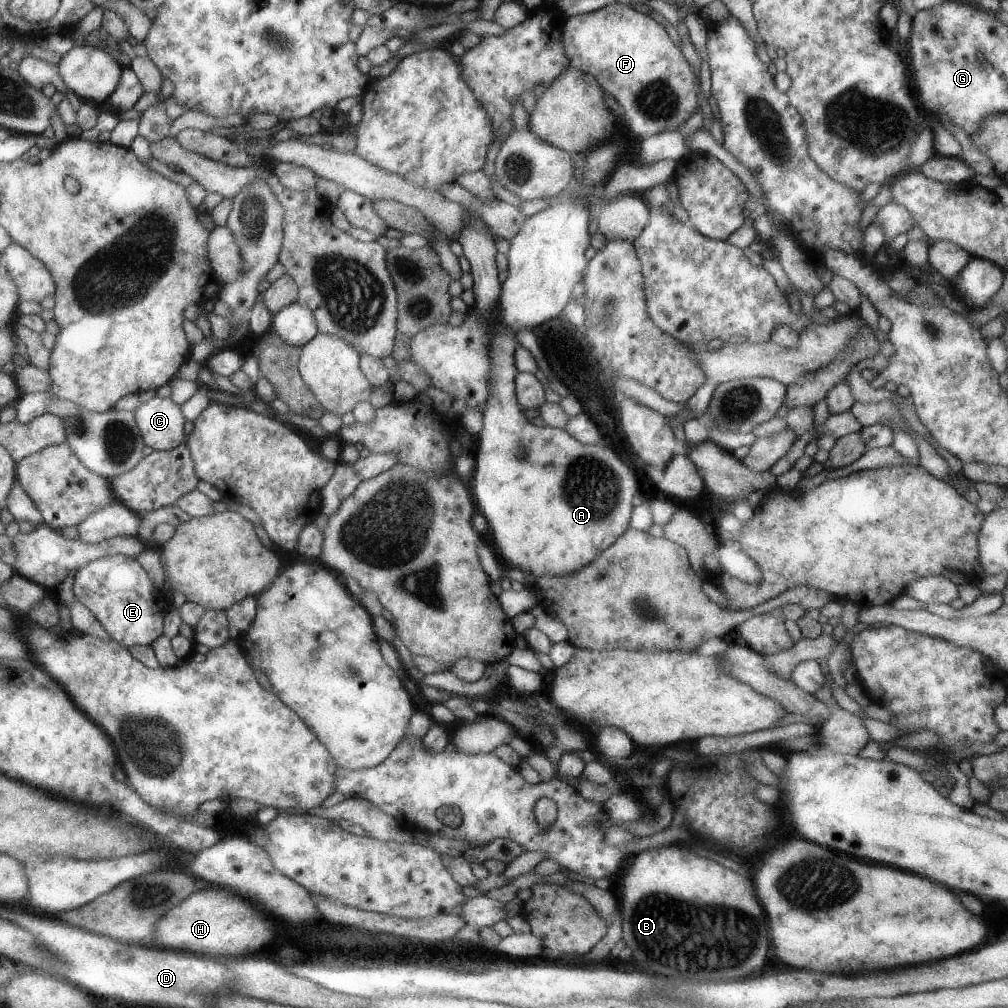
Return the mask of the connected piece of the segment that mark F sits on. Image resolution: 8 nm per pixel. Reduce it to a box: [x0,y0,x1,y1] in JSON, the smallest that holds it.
[561,3,701,139]

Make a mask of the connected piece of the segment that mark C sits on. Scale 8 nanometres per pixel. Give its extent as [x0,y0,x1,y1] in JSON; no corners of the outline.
[131,396,184,451]

